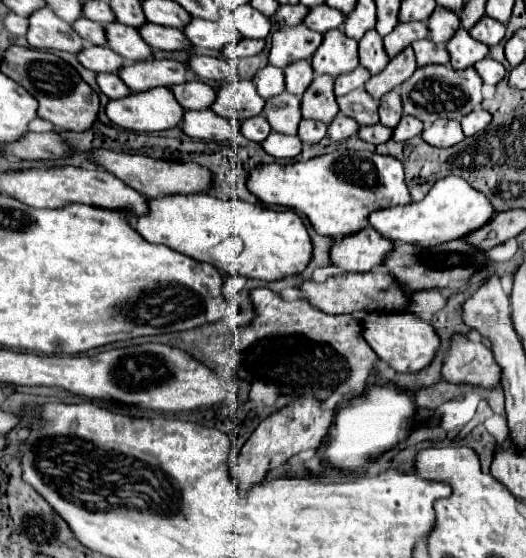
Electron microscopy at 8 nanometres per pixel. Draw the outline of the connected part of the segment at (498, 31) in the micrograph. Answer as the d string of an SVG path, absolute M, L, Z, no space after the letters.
M483 16L483 18L469 30L469 34L471 34L475 40L487 44L487 46L495 46L495 44L505 36L505 26L503 26L501 22L497 22L497 20L491 20L489 16Z

